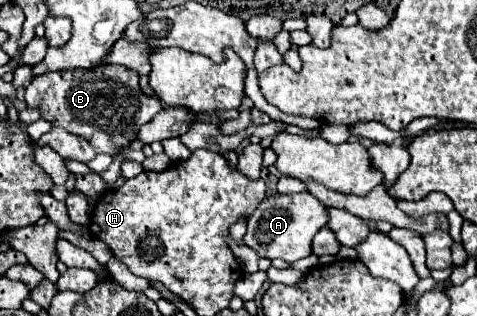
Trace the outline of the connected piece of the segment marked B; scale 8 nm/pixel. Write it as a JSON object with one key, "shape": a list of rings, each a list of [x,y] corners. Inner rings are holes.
{"shape":[[[98,65],[90,69],[76,71],[48,71],[48,75],[36,75],[24,93],[26,107],[36,107],[42,113],[42,119],[50,121],[52,127],[62,127],[68,133],[84,137],[96,153],[116,155],[122,147],[126,149],[132,141],[140,125],[148,123],[160,109],[162,103],[142,93],[138,85],[138,75],[124,65]]]}

